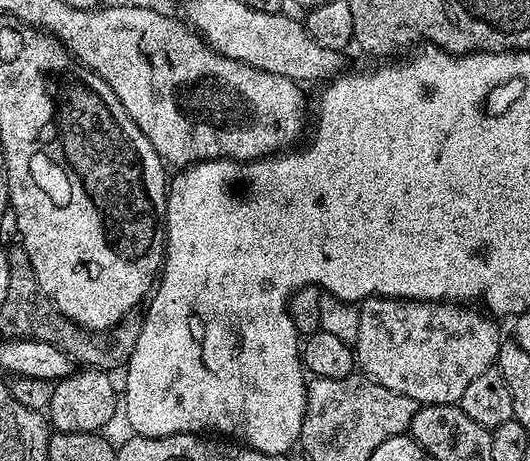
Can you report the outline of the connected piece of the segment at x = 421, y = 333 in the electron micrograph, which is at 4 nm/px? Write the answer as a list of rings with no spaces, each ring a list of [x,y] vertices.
[[[366,298],[359,306],[359,336],[355,343],[355,362],[360,373],[364,377],[370,378],[372,382],[378,382],[383,388],[387,388],[391,392],[399,392],[422,406],[434,406],[435,404],[452,406],[460,403],[463,391],[467,389],[467,384],[471,384],[471,380],[475,380],[479,376],[483,376],[483,372],[494,369],[497,354],[503,345],[501,330],[496,326],[498,323],[488,313],[476,314],[473,310],[476,309],[466,308],[455,302],[411,302],[400,298]]]

